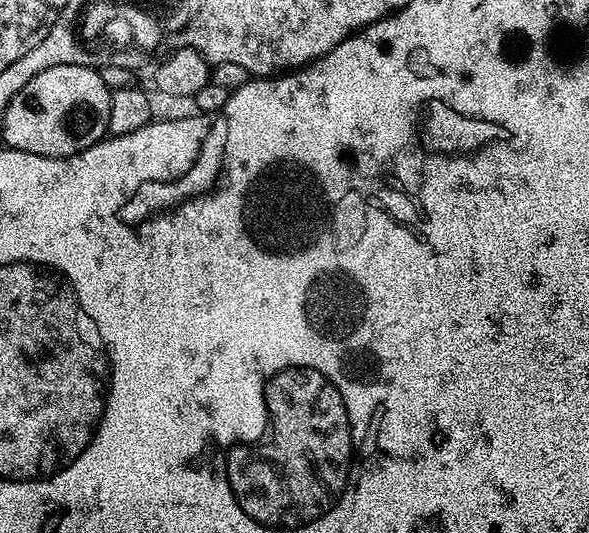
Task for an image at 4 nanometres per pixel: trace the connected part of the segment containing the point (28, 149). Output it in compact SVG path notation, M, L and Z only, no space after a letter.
M50 66L50 70L42 70L42 74L34 74L18 94L6 106L6 114L2 118L4 124L4 144L14 150L22 150L26 154L38 154L46 158L66 158L94 146L99 140L109 135L110 102L113 89L102 82L99 71L86 66Z

